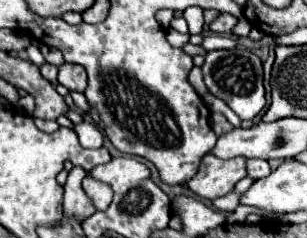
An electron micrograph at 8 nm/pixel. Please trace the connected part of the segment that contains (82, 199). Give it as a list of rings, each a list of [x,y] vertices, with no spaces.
[[[74,167],[64,185],[64,215],[74,215],[80,221],[84,221],[96,211],[96,207],[92,205],[92,201],[86,197],[82,189],[84,177],[86,177],[86,171],[82,167]]]

